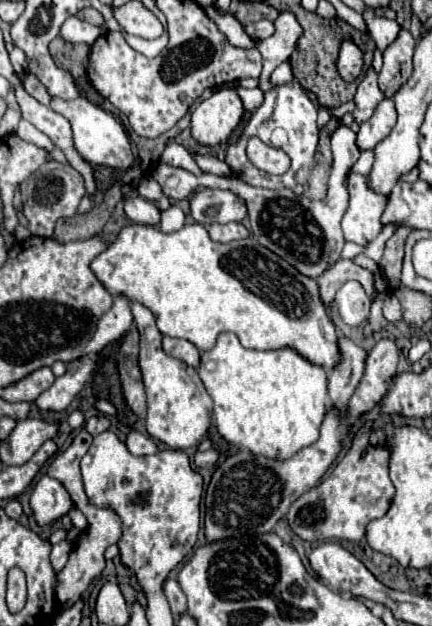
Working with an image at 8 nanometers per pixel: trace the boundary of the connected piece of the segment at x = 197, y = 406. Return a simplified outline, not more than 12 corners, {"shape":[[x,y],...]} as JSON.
{"shape":[[132,304],[148,396],[146,430],[174,450],[198,446],[212,398],[164,352],[146,306]]}

